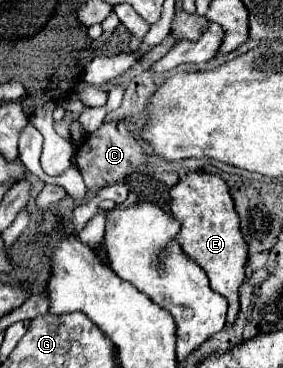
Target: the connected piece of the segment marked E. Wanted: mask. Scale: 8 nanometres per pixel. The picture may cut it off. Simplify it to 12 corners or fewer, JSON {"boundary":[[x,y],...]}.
{"boundary":[[189,173],[171,189],[181,249],[239,313],[247,243],[227,183]]}

